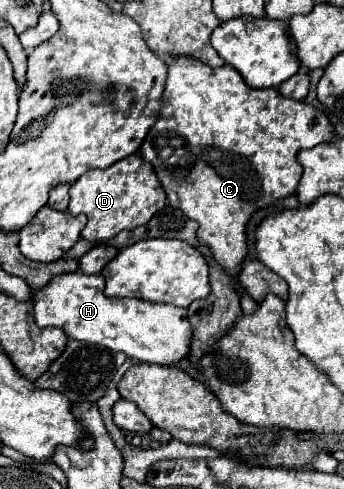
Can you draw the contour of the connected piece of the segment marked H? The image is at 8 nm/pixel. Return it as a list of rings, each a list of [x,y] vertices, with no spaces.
[[[81,271],[61,273],[33,295],[33,315],[39,327],[61,327],[69,339],[79,339],[95,345],[103,345],[111,351],[123,351],[127,357],[171,365],[189,353],[191,325],[187,309],[149,303],[141,299],[113,299],[103,295],[105,279],[101,275],[85,275]]]

